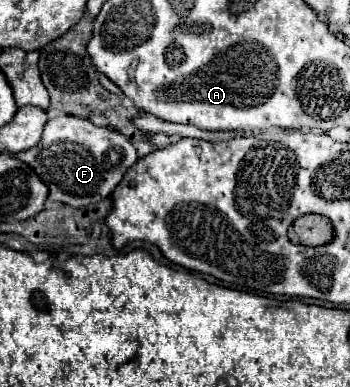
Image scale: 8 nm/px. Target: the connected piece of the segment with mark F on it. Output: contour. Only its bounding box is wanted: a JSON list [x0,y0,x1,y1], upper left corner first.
[16,115,136,207]

